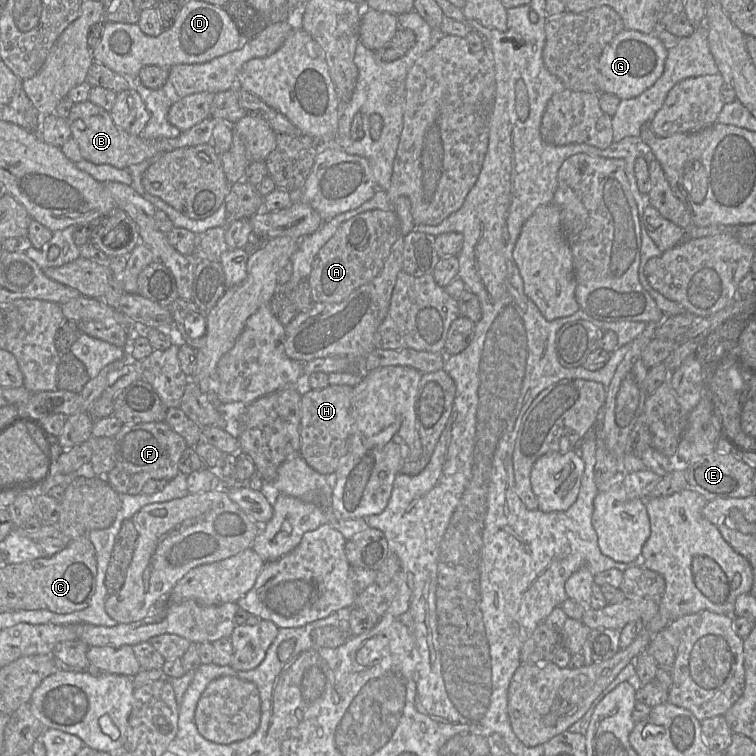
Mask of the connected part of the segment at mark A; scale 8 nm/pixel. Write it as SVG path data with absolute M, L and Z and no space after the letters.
M371 210L342 223L334 236L320 249L313 260L312 270L308 277L313 302L339 303L355 289L373 280L383 269L391 248L400 235L400 221L394 210Z

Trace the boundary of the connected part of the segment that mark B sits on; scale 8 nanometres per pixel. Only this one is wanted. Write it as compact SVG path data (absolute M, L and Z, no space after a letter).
M89 100L74 103L67 117L71 137L78 144L81 156L93 164L109 164L124 169L141 163L146 159L157 158L159 155L177 148L196 146L212 142L212 133L218 120L207 117L190 129L181 132L175 138L144 139L131 135L117 127L110 113Z

